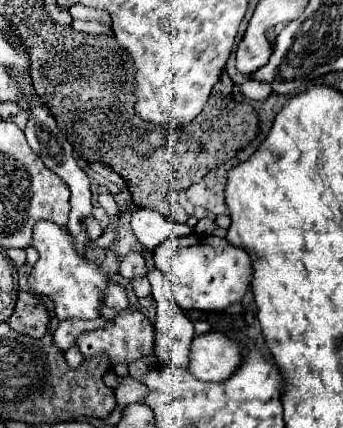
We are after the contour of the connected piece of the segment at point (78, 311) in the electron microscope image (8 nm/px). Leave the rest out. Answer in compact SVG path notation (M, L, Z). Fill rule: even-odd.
M39 221L33 229L33 247L39 251L39 261L31 271L29 287L37 295L47 295L55 303L57 319L97 319L101 307L103 289L109 285L107 271L97 265L97 261L89 261L75 253L73 237L67 229L51 221Z

